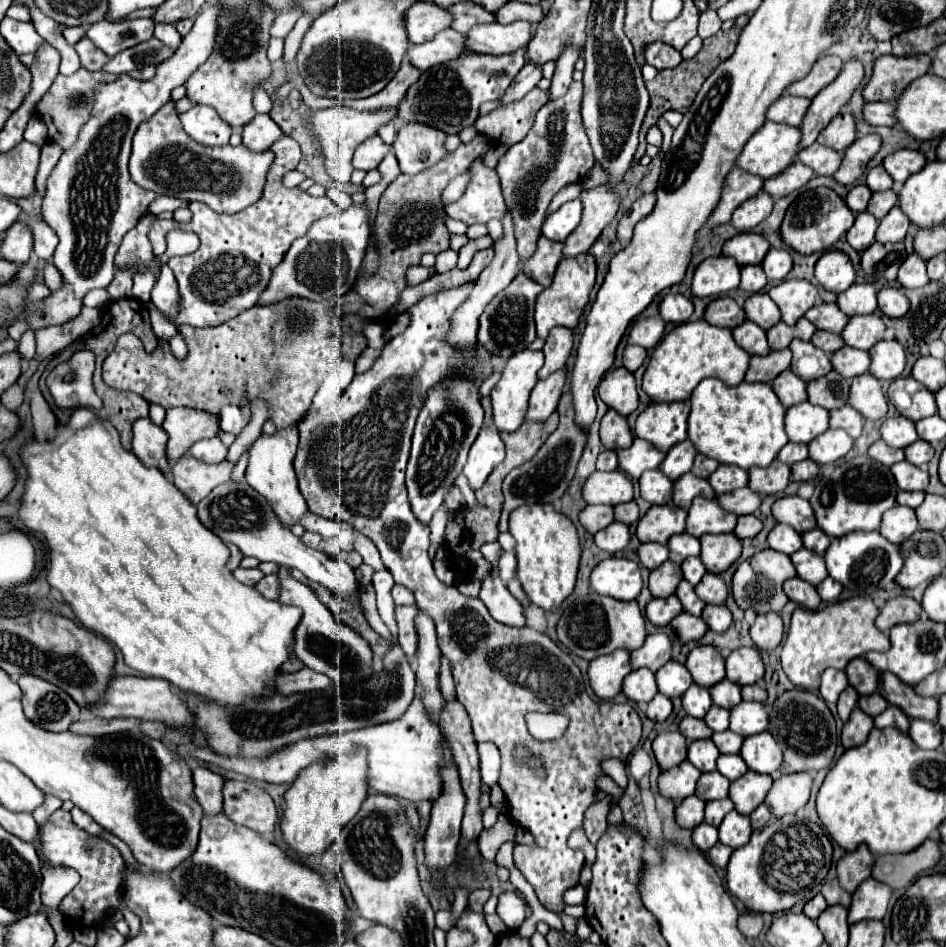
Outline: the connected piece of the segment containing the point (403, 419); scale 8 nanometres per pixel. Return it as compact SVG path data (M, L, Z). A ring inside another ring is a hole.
M466 284L466 286L460 286L460 288L456 288L456 290L446 290L446 292L440 292L440 294L434 294L434 296L426 296L426 298L422 298L418 304L414 304L414 306L408 310L408 312L410 312L410 326L408 326L402 334L394 336L394 338L382 348L382 352L380 352L378 360L372 364L372 368L366 370L366 372L362 372L362 374L356 374L354 380L348 384L346 392L340 396L340 400L338 400L326 414L316 414L316 416L314 416L314 414L308 414L306 418L302 418L302 420L298 422L300 444L298 444L298 452L296 452L296 458L294 458L294 470L296 470L296 476L298 476L300 492L302 492L304 500L306 500L306 504L308 504L310 512L314 512L314 514L318 514L318 516L324 516L324 518L330 518L330 520L348 522L348 524L352 524L356 530L360 530L364 536L368 536L368 538L378 546L380 556L382 556L382 562L384 562L386 570L394 576L394 582L400 584L400 586L406 586L408 590L412 590L414 596L416 596L416 604L418 604L422 610L430 612L430 616L434 618L436 632L438 632L438 644L440 644L442 654L450 660L452 676L454 676L454 684L456 684L456 696L458 696L458 702L466 708L466 712L468 712L468 716L470 716L474 738L476 738L476 740L490 740L490 742L494 742L494 744L498 746L498 750L500 750L500 756L502 756L500 788L504 790L504 796L506 796L506 800L508 800L508 812L510 812L510 816L514 818L514 822L518 822L522 828L526 828L526 830L538 840L538 848L528 848L528 846L522 846L522 844L514 846L514 864L516 864L516 868L524 874L524 878L532 884L534 892L538 894L538 900L540 900L548 910L562 912L562 910L564 910L562 894L564 894L568 888L576 886L578 876L580 876L580 870L582 870L582 862L584 862L584 852L570 848L570 846L568 846L568 838L570 838L570 834L572 834L574 830L582 828L582 824L584 824L584 810L596 800L596 794L600 792L600 788L598 788L598 778L604 776L602 762L608 760L608 758L618 758L618 760L626 762L628 756L630 756L630 752L636 748L636 744L638 744L638 740L640 740L640 736L642 736L642 724L640 724L640 718L638 718L636 710L634 710L632 706L628 706L628 704L604 702L600 705L598 702L594 702L594 700L588 696L588 692L586 692L586 686L584 686L580 668L574 664L574 660L570 658L570 654L564 652L562 648L558 648L548 636L544 636L544 634L540 634L540 632L536 632L536 630L532 630L532 628L528 628L528 626L526 626L526 628L510 628L510 626L504 626L504 624L496 622L496 620L490 616L488 608L482 604L480 598L462 596L462 594L456 590L456 586L446 586L446 584L440 582L440 580L436 578L436 574L432 572L432 560L428 558L428 544L430 544L430 542L428 542L428 534L430 534L430 532L428 532L426 526L418 524L416 516L410 512L410 504L408 504L408 498L406 498L406 486L404 486L404 470L406 470L406 462L408 462L408 454L410 454L410 438L412 438L412 432L414 432L414 422L416 422L416 416L418 416L418 412L420 412L420 408L422 408L422 402L424 402L424 398L426 398L428 388L430 388L432 384L436 384L438 380L442 380L442 376L446 376L448 372L454 372L454 366L456 366L456 368L460 368L460 366L462 366L462 368L470 368L470 376L474 376L476 380L484 380L484 378L492 372L490 354L488 354L484 348L476 346L476 350L458 352L458 350L454 350L454 348L450 348L450 346L444 344L448 320L450 320L454 308L456 308L458 304L462 304L462 300L466 300L470 288L472 288L472 284ZM528 712L558 712L558 714L566 714L566 716L570 718L570 722L568 722L566 732L564 732L558 740L540 742L540 740L532 738L530 732L528 732L528 728L526 728L524 716L526 716ZM518 742L520 742L520 744L526 744L528 748L532 748L532 752L536 752L536 754L542 756L542 760L544 760L546 766L548 766L548 778L546 778L546 780L536 780L534 776L528 774L528 770L518 768L518 766L514 764L514 760L512 760L512 748L514 748Z

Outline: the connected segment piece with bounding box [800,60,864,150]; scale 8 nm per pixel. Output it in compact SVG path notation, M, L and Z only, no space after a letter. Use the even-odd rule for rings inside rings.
M848 62L844 64L842 72L838 74L838 78L828 84L826 88L822 88L814 98L812 104L800 124L800 132L802 132L802 140L800 140L800 150L814 144L818 134L826 128L826 124L842 110L842 106L850 100L854 88L860 84L864 76L864 68L860 62Z

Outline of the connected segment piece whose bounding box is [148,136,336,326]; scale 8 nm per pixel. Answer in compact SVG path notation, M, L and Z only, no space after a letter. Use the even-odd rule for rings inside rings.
M284 136L282 140L278 140L272 146L272 152L276 154L276 160L274 160L274 164L272 164L272 168L268 172L268 182L264 186L264 194L262 194L262 198L256 204L248 206L246 210L242 210L238 214L218 214L212 208L208 208L206 204L202 204L202 202L192 202L190 204L192 206L192 220L190 222L182 224L182 222L176 222L174 218L172 220L156 220L154 222L148 238L150 238L152 246L154 246L154 252L158 252L158 254L166 252L164 236L172 228L192 230L192 232L196 232L200 236L200 248L194 254L172 256L168 260L168 266L174 270L174 276L178 280L178 290L180 290L178 314L172 320L174 326L182 326L182 324L190 324L190 326L218 326L218 324L224 324L230 318L238 316L240 312L256 306L258 296L264 292L264 288L270 282L274 266L278 266L282 262L282 256L288 252L290 244L298 236L304 236L314 220L336 212L336 204L328 196L314 198L308 192L302 192L300 188L286 188L282 184L284 174L290 172L290 170L296 170L298 162L302 160L302 152L300 152L300 146L298 146L296 140Z

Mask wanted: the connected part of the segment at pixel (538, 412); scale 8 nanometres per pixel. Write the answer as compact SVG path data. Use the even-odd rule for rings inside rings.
M558 370L546 380L540 380L532 394L530 394L530 404L526 412L526 420L530 422L544 422L558 406L558 400L562 396L562 386L564 386L566 372Z

